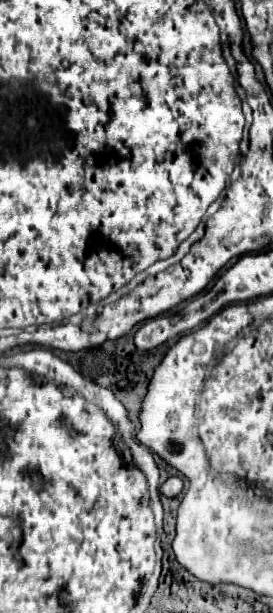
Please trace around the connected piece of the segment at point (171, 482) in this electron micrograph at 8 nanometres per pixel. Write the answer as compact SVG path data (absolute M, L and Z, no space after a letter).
M170 476L170 478L160 486L160 492L162 492L164 496L168 496L168 498L174 498L174 496L178 496L178 494L182 492L182 488L184 488L182 478L178 478L178 476Z

